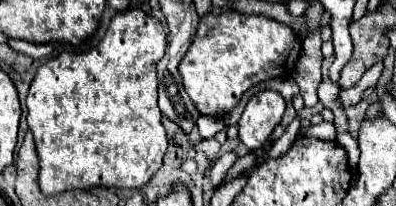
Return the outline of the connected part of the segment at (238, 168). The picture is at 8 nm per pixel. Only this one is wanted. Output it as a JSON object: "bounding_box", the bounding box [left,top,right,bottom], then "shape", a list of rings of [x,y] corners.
{"bounding_box":[223,153,257,183],"shape":[[[247,153],[245,157],[239,157],[239,159],[235,161],[235,165],[229,169],[229,173],[227,173],[227,177],[225,177],[223,183],[227,183],[227,181],[231,181],[233,177],[241,175],[245,169],[251,169],[251,167],[255,165],[255,161],[257,161],[257,155],[255,155],[255,153]]]}

